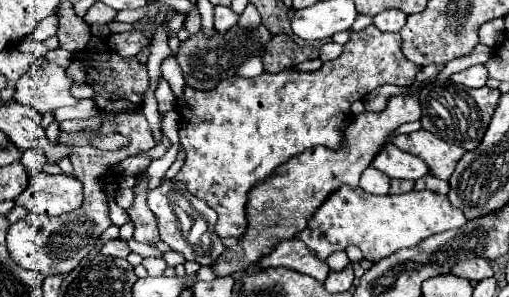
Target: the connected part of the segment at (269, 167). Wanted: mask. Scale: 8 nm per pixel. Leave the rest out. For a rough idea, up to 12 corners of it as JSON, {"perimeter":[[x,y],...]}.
{"perimeter":[[351,32],[315,72],[185,86],[175,182],[245,232],[247,190],[421,68]]}

